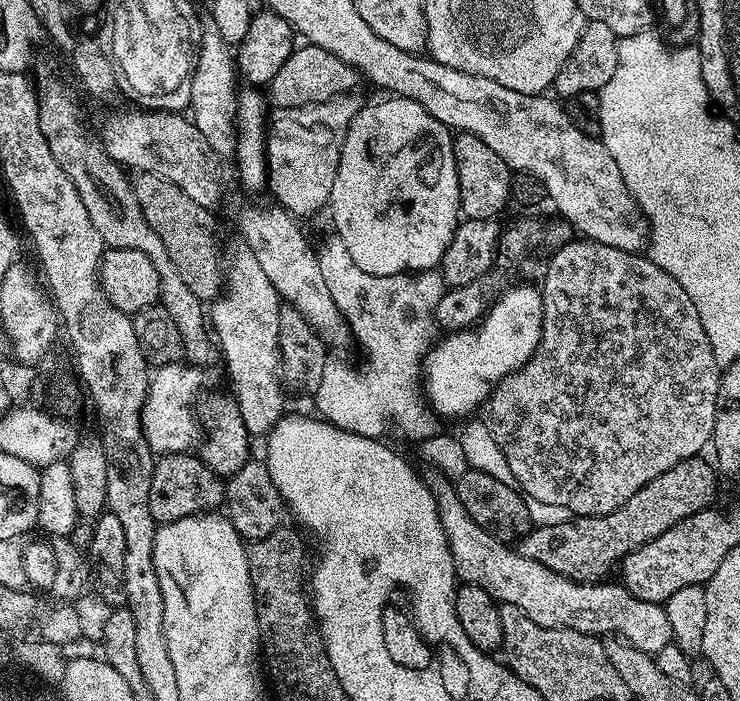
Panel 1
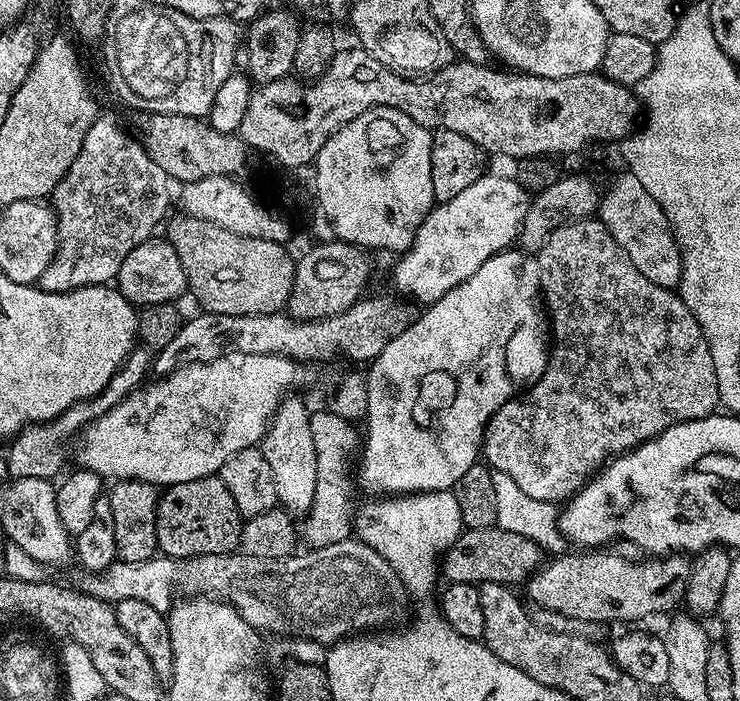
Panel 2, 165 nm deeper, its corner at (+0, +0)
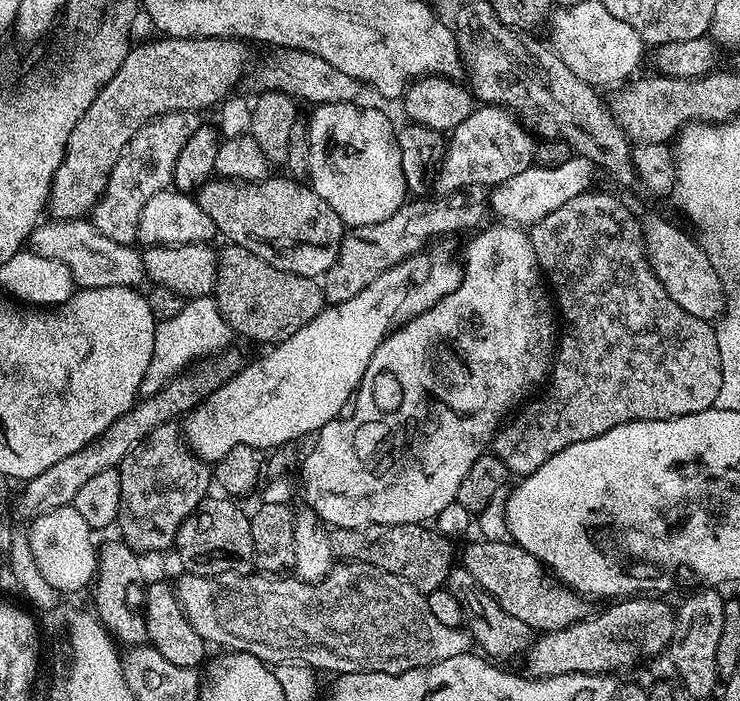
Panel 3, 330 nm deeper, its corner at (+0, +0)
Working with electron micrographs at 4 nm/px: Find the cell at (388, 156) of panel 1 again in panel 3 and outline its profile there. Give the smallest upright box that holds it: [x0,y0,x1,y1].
[307,104,409,228]

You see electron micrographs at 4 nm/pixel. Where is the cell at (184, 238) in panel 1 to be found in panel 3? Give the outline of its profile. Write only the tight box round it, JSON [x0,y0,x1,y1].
[214,246,326,346]

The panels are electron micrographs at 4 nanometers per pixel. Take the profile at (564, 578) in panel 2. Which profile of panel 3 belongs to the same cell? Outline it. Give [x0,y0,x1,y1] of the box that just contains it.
[462,538,590,634]

